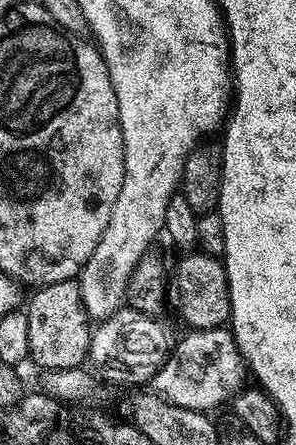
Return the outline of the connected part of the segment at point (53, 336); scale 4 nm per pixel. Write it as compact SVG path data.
M66 279L60 283L49 283L46 287L38 288L28 303L25 303L27 320L29 321L29 359L43 371L53 369L73 369L83 367L91 354L92 320L87 314L81 301L81 289L75 279Z

